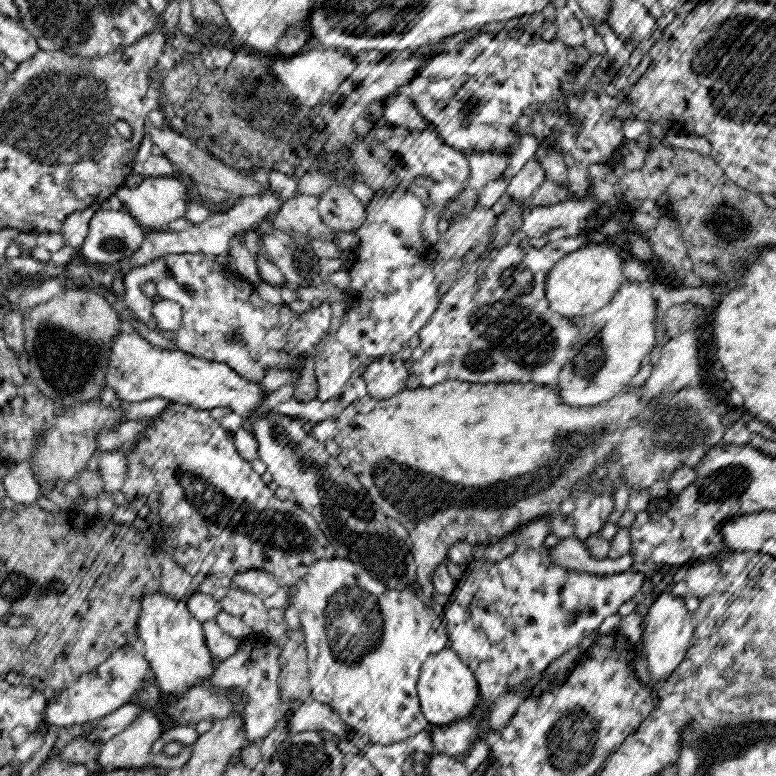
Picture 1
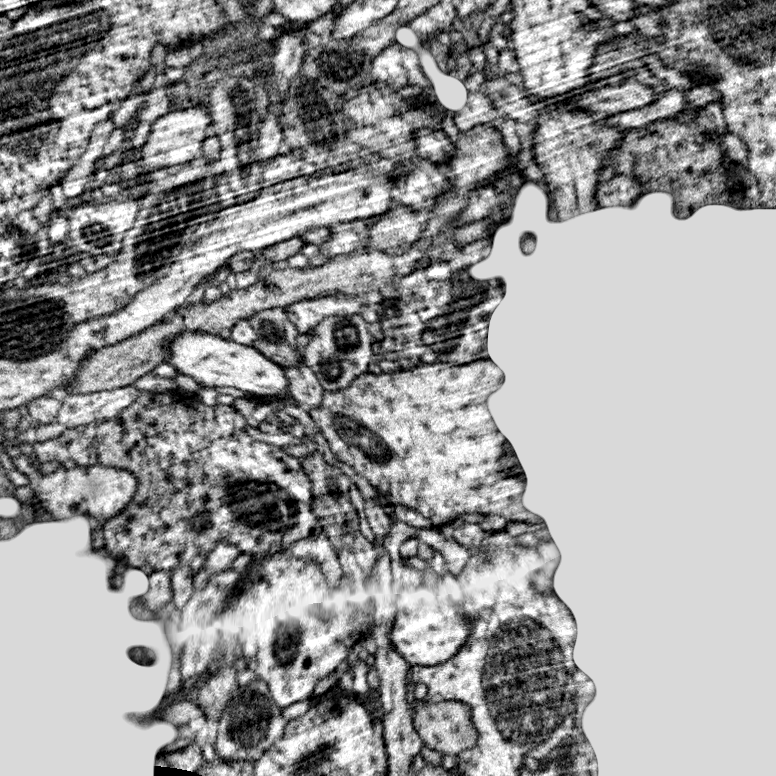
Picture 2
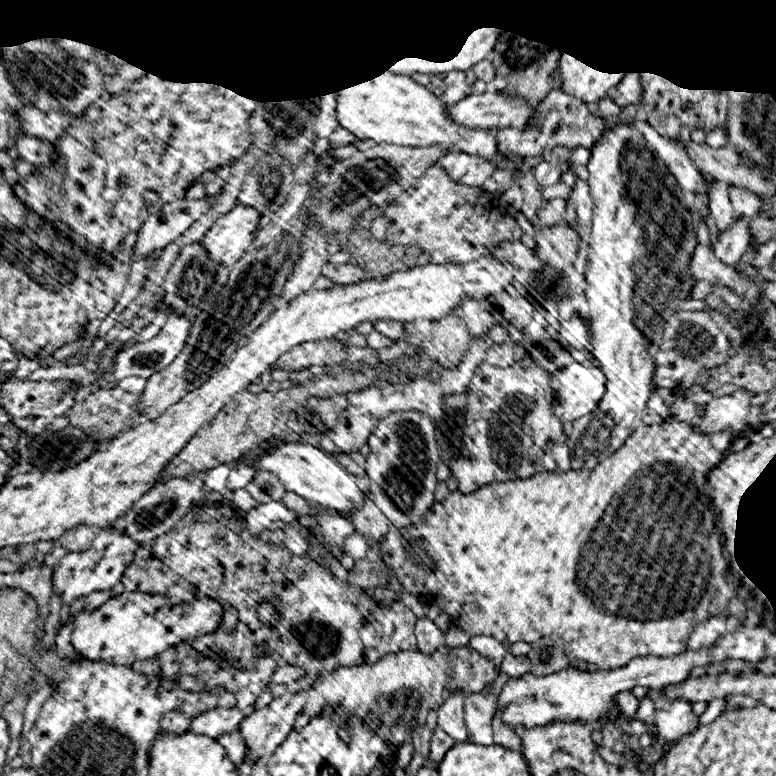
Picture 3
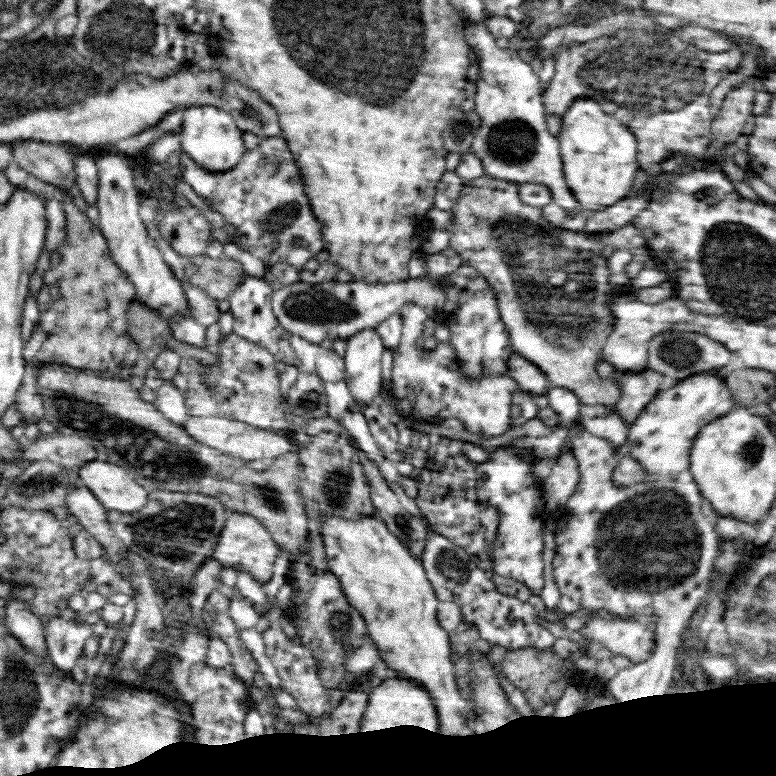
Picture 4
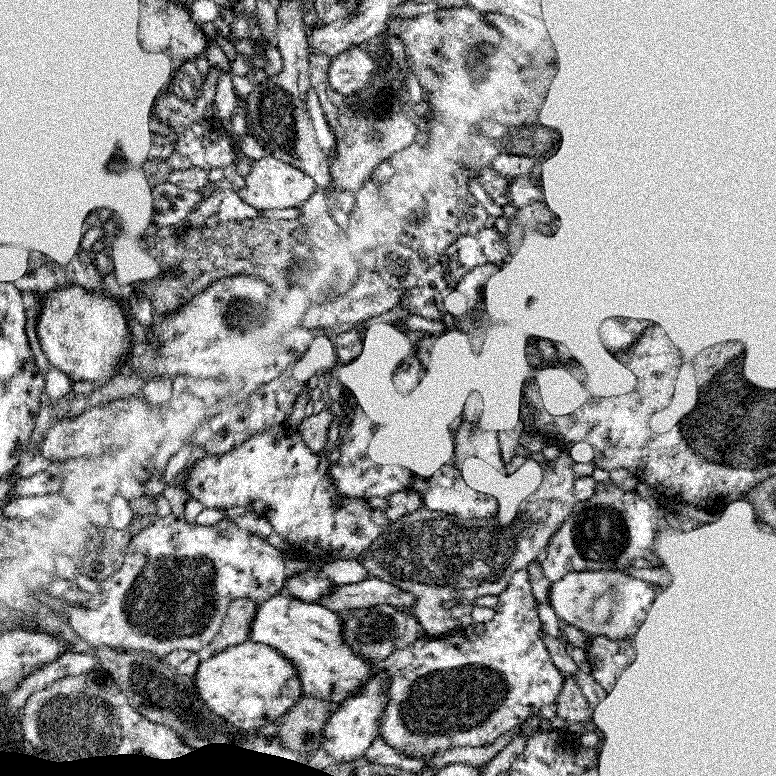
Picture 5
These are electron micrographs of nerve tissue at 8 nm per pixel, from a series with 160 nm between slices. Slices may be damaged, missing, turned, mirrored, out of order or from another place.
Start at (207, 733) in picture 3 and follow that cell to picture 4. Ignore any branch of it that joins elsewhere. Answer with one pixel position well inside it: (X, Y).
(601, 418)

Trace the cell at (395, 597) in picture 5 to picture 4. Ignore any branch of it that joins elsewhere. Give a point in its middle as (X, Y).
(639, 385)

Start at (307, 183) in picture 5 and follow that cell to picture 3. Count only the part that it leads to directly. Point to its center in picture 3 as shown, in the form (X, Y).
(148, 358)

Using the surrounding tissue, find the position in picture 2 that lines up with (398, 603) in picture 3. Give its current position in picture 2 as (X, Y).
(350, 477)

